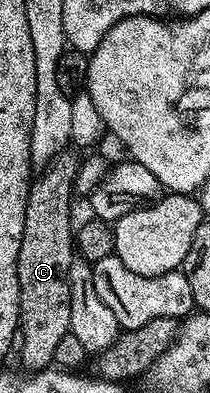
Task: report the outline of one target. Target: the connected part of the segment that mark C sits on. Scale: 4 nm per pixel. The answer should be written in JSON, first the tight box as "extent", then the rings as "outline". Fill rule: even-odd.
{"extent":[18,149,83,369],"outline":[[[74,149],[56,153],[52,161],[33,176],[24,213],[24,237],[18,254],[18,317],[20,320],[20,347],[22,363],[26,369],[46,369],[56,357],[58,342],[70,334],[72,297],[70,296],[70,270],[76,257],[76,230],[69,216],[69,203],[76,196],[75,183],[83,165],[83,156]]]}

